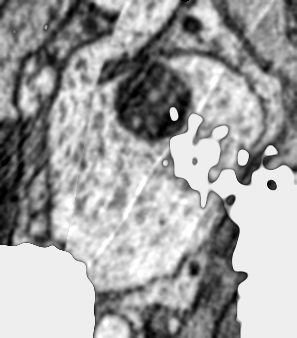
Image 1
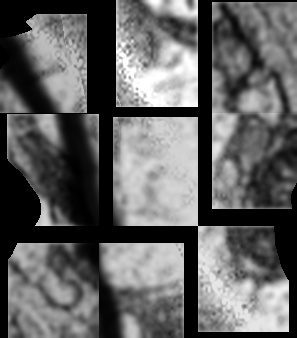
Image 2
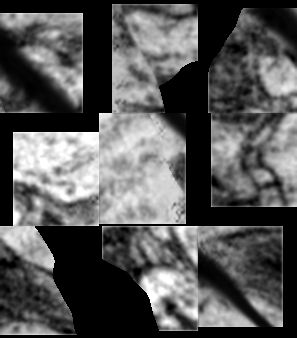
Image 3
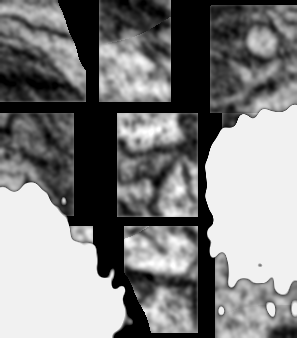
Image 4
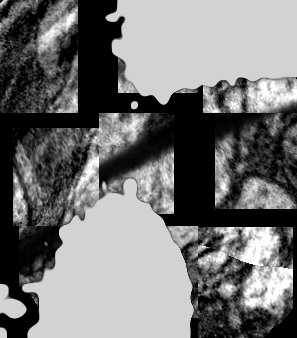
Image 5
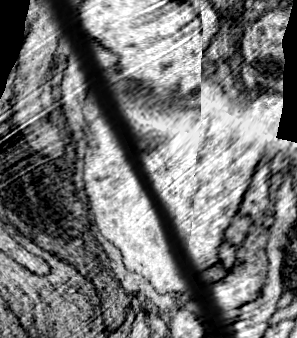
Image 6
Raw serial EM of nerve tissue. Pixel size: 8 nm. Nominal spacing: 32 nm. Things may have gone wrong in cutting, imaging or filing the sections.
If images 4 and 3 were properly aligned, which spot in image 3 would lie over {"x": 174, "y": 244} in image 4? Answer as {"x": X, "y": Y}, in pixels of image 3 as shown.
{"x": 193, "y": 291}

